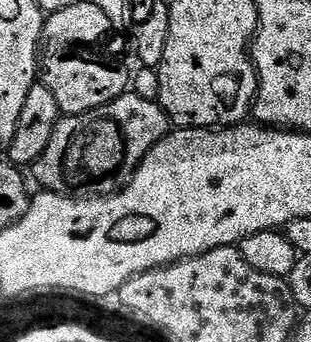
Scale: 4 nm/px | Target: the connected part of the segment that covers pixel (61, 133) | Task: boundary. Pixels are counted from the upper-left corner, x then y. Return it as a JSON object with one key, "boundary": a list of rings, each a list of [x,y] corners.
{"boundary":[[[125,93],[103,107],[80,115],[63,115],[57,129],[53,129],[53,138],[45,153],[33,164],[35,179],[42,190],[52,191],[70,199],[102,199],[105,195],[115,195],[124,191],[135,171],[145,161],[149,149],[157,145],[169,133],[169,120],[163,108],[155,99],[146,99],[143,95]]]}

